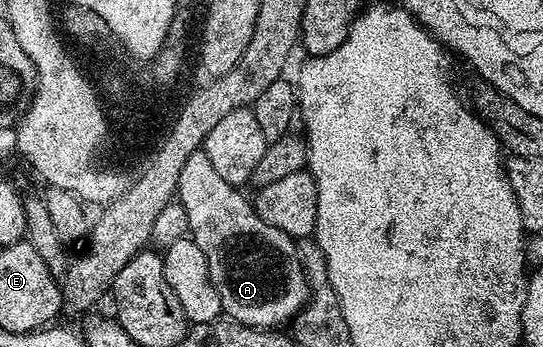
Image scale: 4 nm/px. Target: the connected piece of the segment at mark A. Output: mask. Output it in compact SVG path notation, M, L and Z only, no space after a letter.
M199 150L188 155L188 160L180 171L176 200L188 214L189 235L196 246L204 250L208 274L220 294L223 313L229 319L247 324L250 328L278 330L289 325L307 307L306 295L309 294L311 285L306 279L306 269L296 255L295 237L266 222L258 213L257 207L251 201L250 204L246 201L242 192L245 191L241 187L224 182L224 178L220 178L220 174L212 170L212 162L206 151Z

